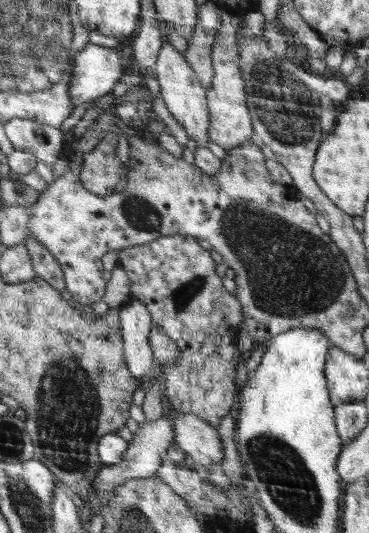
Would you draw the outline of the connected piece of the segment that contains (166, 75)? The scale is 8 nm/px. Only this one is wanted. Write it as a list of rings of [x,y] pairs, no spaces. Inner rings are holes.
[[[164,43],[157,55],[153,70],[159,82],[163,102],[165,102],[171,116],[185,128],[188,138],[197,142],[197,147],[207,146],[210,141],[210,112],[207,112],[209,100],[205,98],[205,90],[197,82],[196,72],[191,68],[190,62],[173,45]]]

